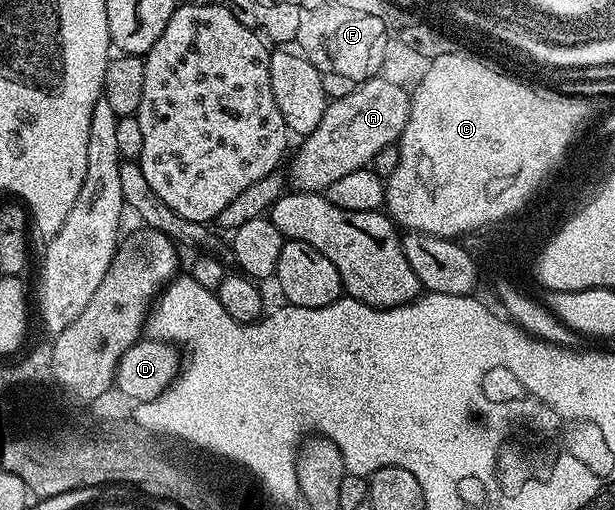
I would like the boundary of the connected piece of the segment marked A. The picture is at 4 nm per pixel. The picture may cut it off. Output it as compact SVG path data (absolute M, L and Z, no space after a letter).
M377 75L360 84L350 94L333 98L323 112L322 120L312 133L307 134L291 165L289 180L294 183L297 192L315 193L325 192L331 183L336 183L350 172L367 168L371 161L383 147L395 144L405 129L406 119L409 118L409 103L411 96L407 88L400 87Z

